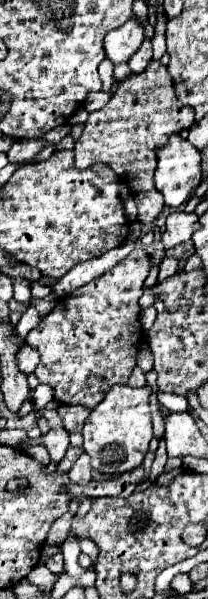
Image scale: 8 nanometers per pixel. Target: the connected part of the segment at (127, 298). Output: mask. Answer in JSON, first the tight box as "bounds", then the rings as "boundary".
{"bounds":[26,248,150,410],"boundary":[[[134,248],[112,270],[62,298],[56,308],[30,330],[26,344],[40,352],[40,364],[34,374],[42,384],[54,390],[54,400],[58,404],[76,404],[92,410],[108,388],[128,382],[136,366],[136,352],[144,338],[138,324],[138,300],[144,292],[148,272],[150,256],[142,248]]]}

